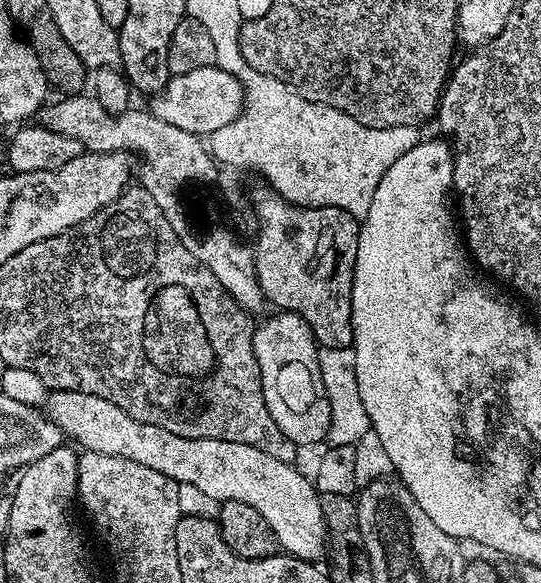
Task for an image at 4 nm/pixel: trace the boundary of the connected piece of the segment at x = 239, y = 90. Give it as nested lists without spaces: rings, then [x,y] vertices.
[[[218,67],[190,70],[190,74],[172,76],[163,90],[151,97],[150,111],[165,122],[178,126],[201,138],[212,135],[214,130],[222,130],[244,108],[244,87],[226,70]]]

